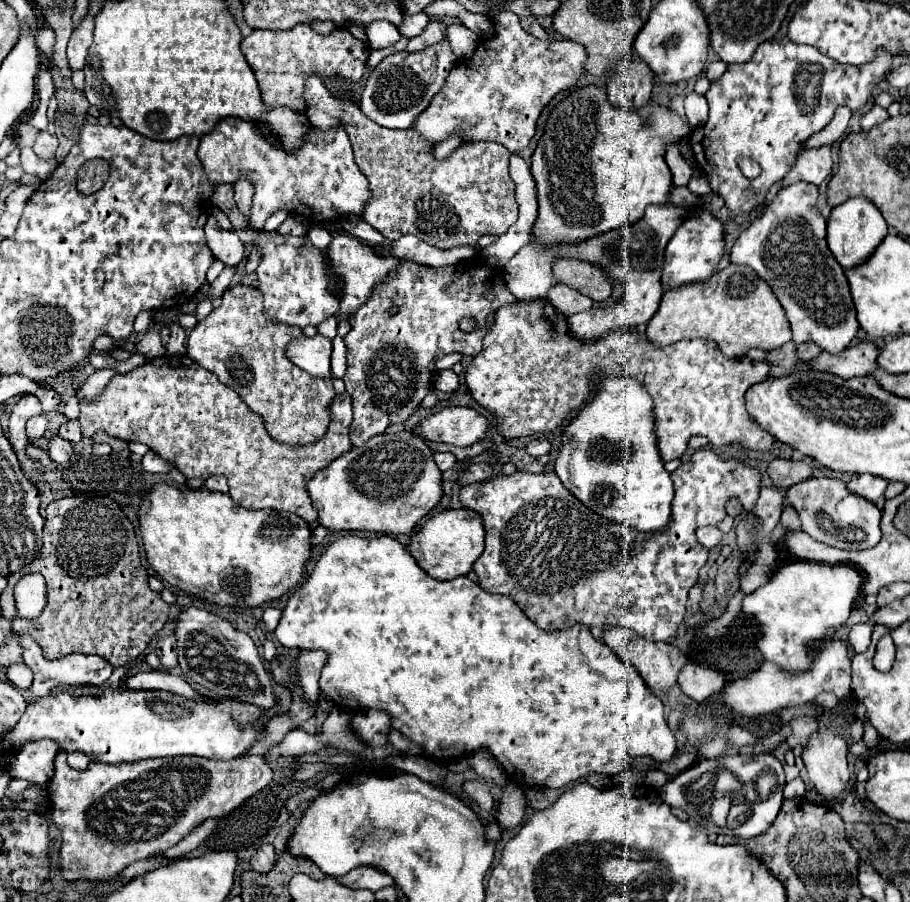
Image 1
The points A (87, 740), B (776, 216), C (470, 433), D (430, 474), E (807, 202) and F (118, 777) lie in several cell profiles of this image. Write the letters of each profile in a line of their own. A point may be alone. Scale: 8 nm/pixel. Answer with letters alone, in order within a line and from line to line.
A
B E
C
D
F

